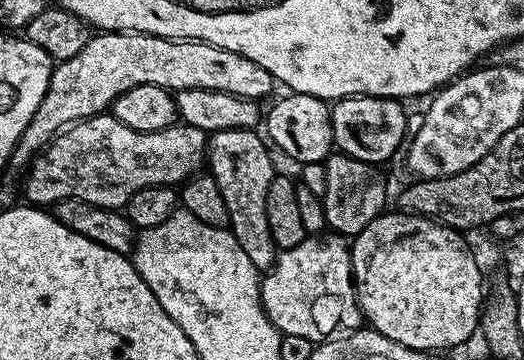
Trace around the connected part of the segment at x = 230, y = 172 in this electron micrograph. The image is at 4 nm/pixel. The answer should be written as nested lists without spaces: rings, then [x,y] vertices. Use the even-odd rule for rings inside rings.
[[[232,128],[212,133],[207,140],[207,168],[219,186],[219,194],[223,194],[223,202],[227,202],[229,231],[235,242],[243,246],[243,251],[247,253],[247,258],[251,258],[257,271],[264,274],[273,267],[279,249],[271,238],[271,226],[267,226],[265,205],[267,186],[271,186],[275,175],[274,153],[270,145],[264,139],[261,141],[257,134],[251,128]]]

